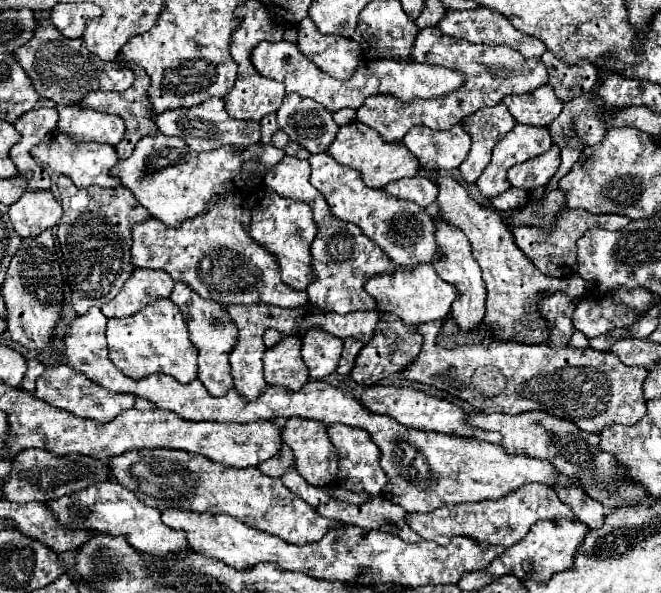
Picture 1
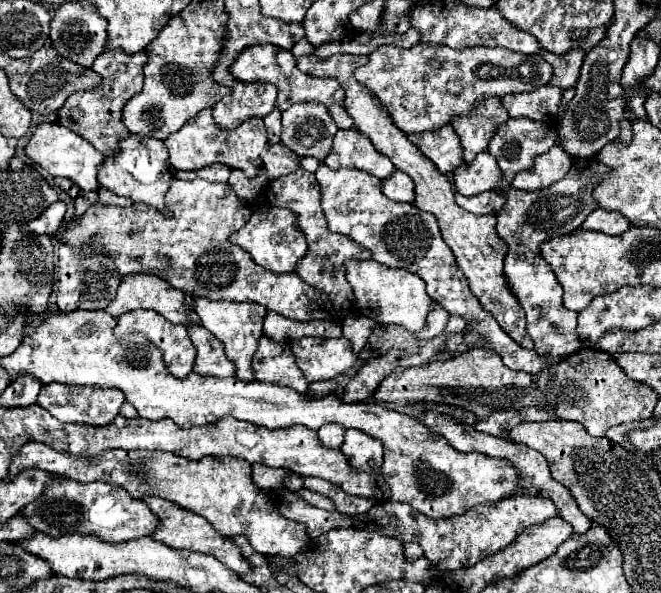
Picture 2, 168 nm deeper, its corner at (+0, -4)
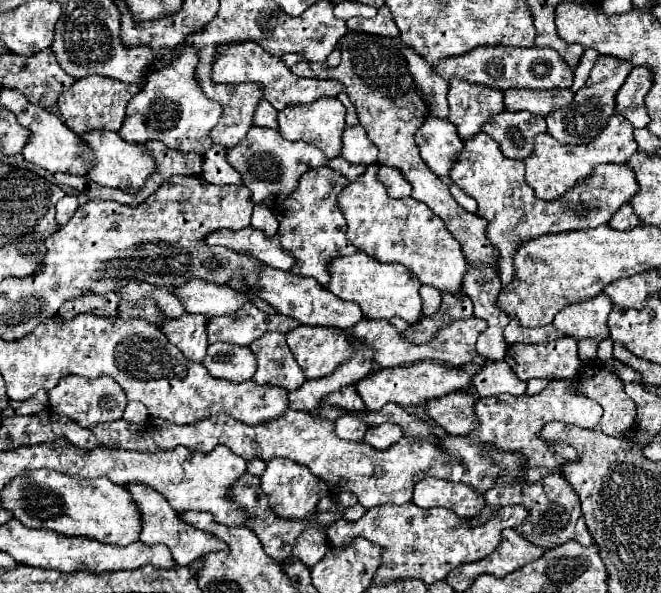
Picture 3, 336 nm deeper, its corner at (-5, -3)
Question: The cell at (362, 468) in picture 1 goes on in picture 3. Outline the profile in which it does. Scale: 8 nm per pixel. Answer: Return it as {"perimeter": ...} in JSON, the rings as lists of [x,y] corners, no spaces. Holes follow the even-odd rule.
{"perimeter":[[[383,423],[379,427],[369,427],[365,435],[365,443],[373,445],[375,449],[387,449],[403,437],[403,429],[393,423]]]}

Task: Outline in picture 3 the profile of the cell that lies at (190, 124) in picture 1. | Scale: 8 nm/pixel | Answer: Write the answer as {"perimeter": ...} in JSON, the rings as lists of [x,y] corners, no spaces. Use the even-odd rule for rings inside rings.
{"perimeter":[[[251,127],[247,137],[233,149],[227,151],[227,161],[231,167],[241,173],[243,185],[251,191],[253,203],[263,203],[271,209],[283,201],[283,197],[289,197],[295,191],[295,185],[299,183],[299,177],[307,169],[315,169],[321,165],[327,165],[325,153],[305,141],[287,141],[279,135],[279,131],[265,129],[265,127]]]}

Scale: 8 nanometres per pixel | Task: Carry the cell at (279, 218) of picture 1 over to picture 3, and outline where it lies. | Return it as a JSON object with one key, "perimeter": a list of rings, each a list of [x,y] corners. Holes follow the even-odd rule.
{"perimeter":[[[245,227],[239,231],[229,231],[229,229],[213,231],[203,241],[211,247],[223,245],[241,255],[251,255],[257,261],[281,271],[289,271],[293,267],[293,257],[287,255],[279,245],[279,235],[267,239],[263,231],[257,231],[253,227]]]}

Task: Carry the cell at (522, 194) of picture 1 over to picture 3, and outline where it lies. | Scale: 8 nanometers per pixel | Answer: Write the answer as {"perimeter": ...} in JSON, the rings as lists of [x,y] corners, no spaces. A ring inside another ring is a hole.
{"perimeter":[[[455,183],[451,185],[451,195],[455,197],[455,201],[465,209],[465,211],[469,211],[469,213],[475,213],[475,209],[477,209],[477,203],[473,201],[473,197],[469,197],[467,193],[463,193],[463,189],[459,189]]]}

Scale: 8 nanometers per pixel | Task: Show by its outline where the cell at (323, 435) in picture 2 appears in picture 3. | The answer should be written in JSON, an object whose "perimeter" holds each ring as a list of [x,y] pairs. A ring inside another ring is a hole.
{"perimeter":[[[347,413],[347,417],[339,417],[339,421],[335,421],[335,433],[341,439],[363,441],[367,429],[369,427],[363,425],[363,421],[359,421],[359,417],[351,417],[351,413]]]}

